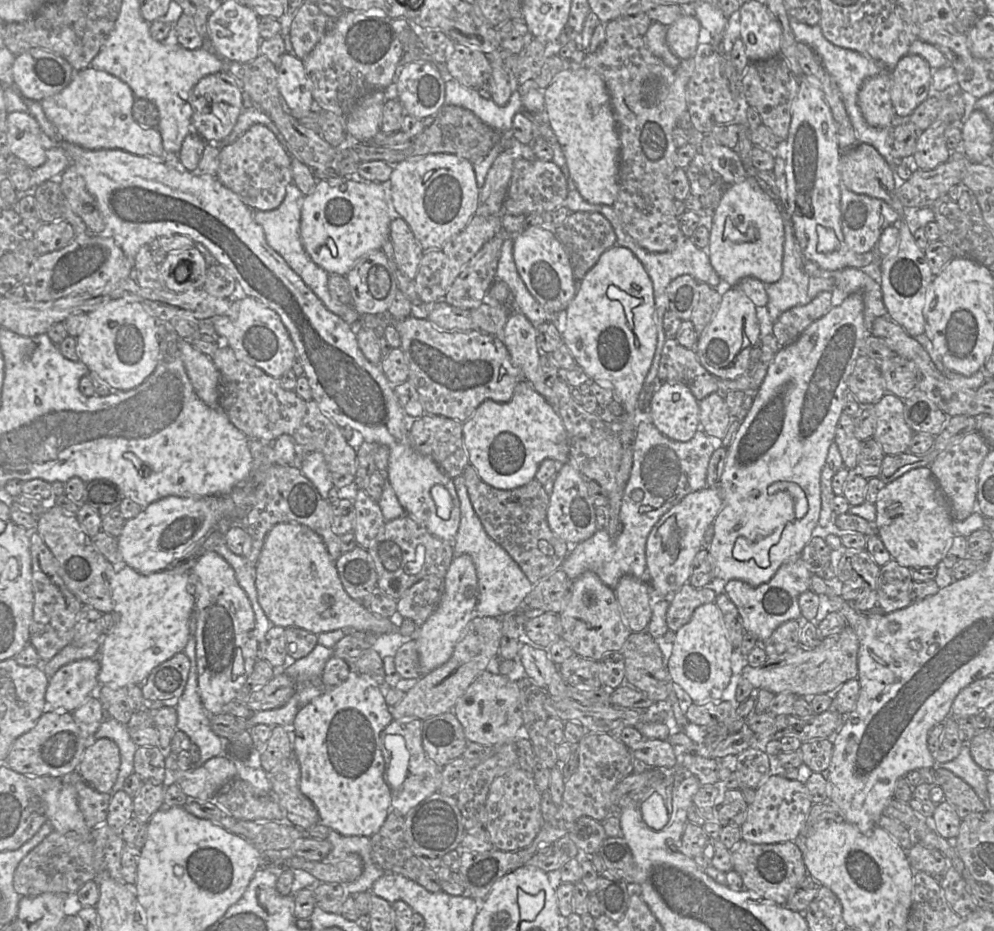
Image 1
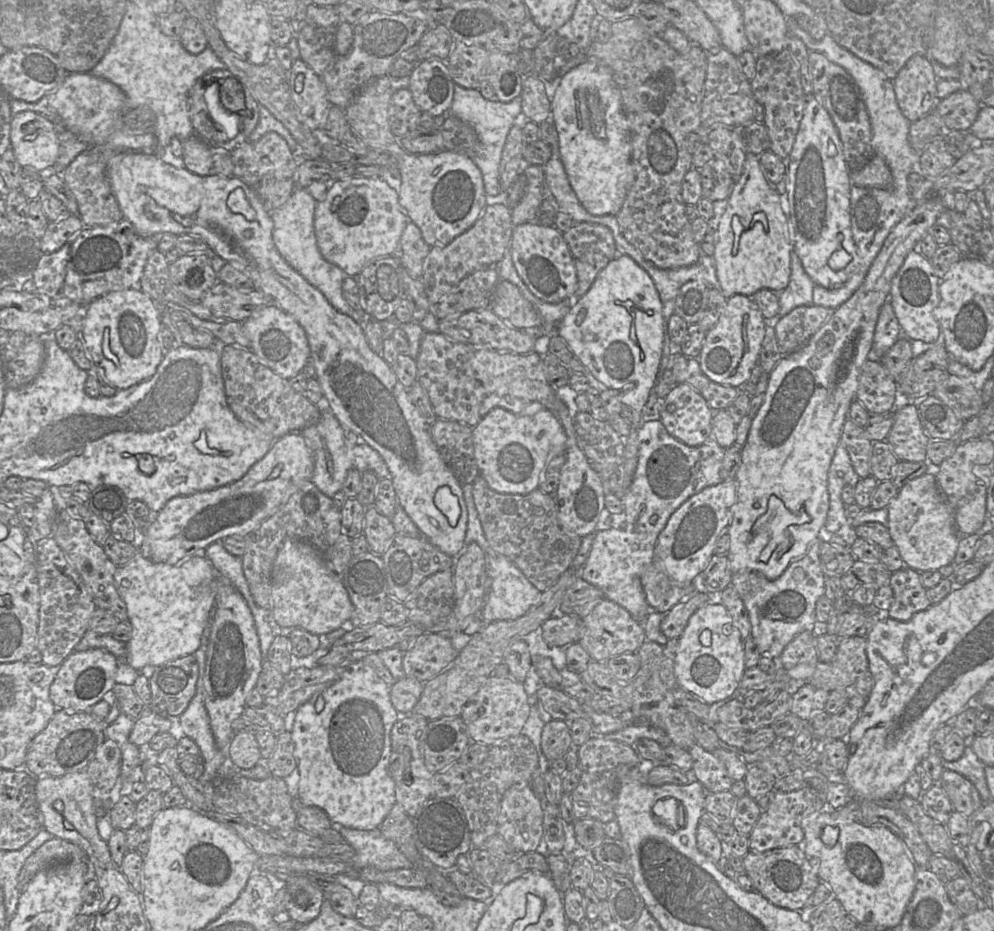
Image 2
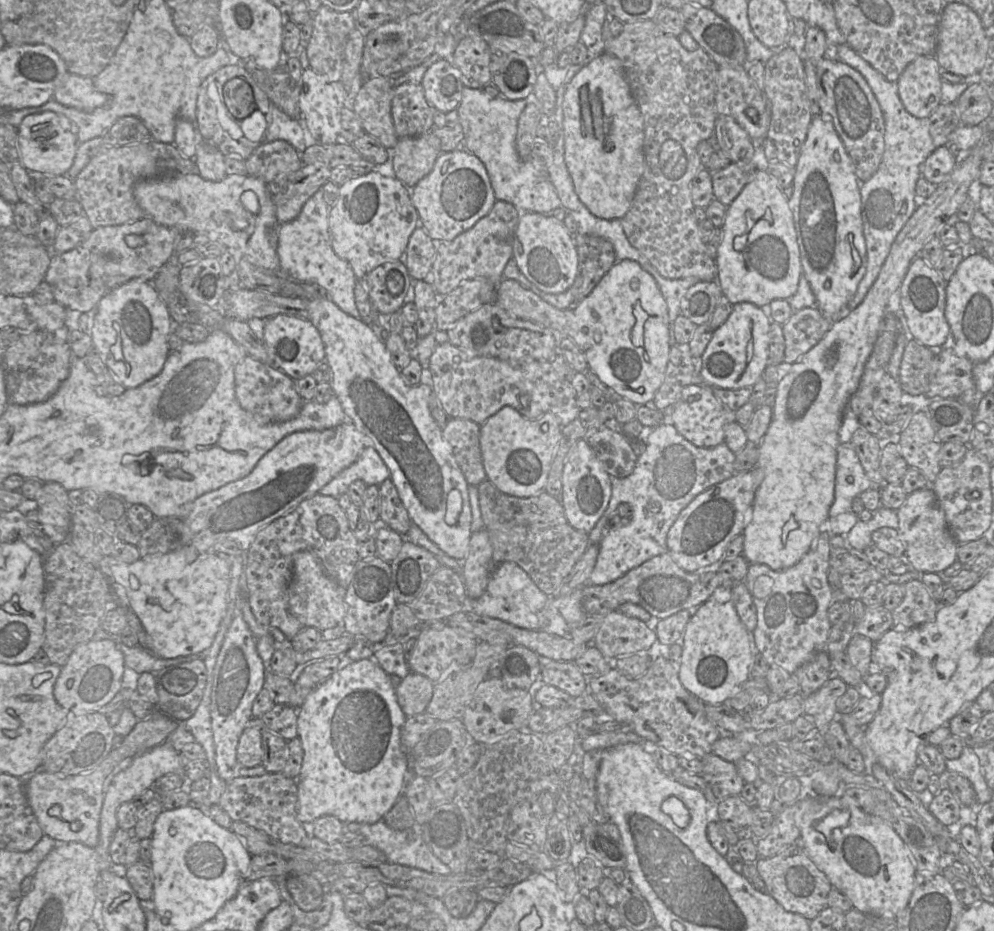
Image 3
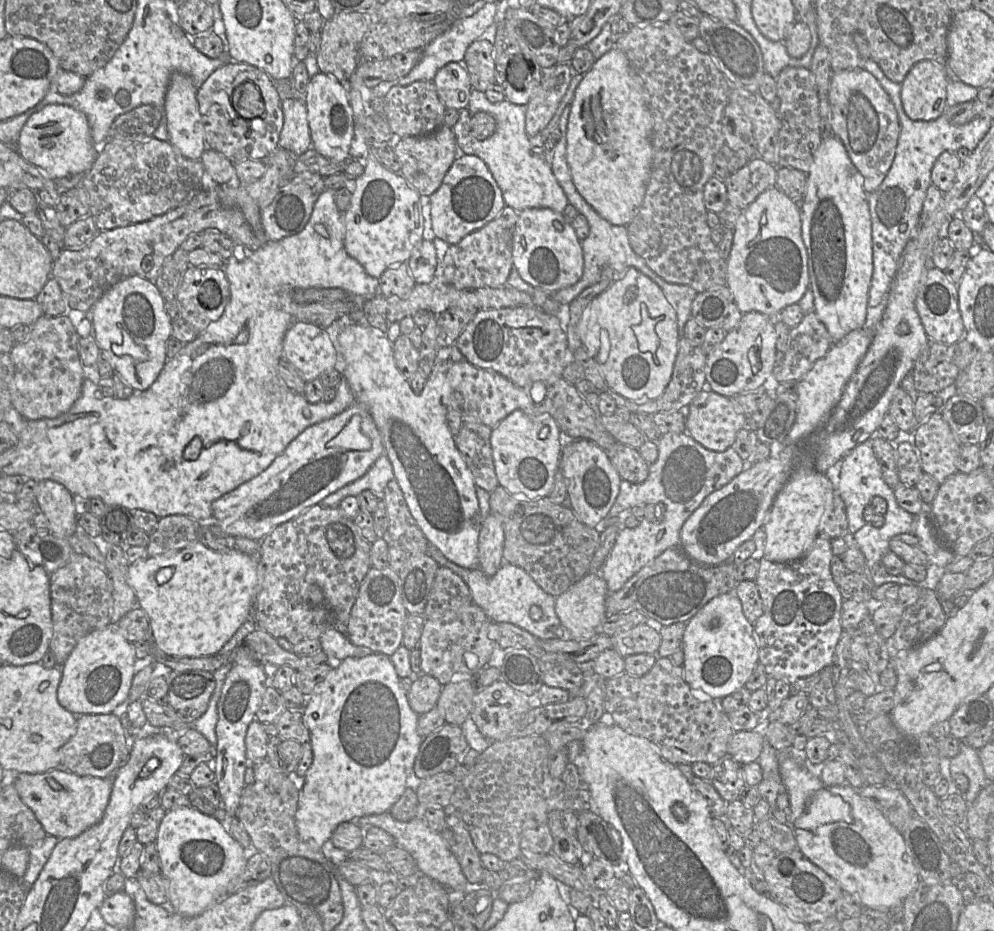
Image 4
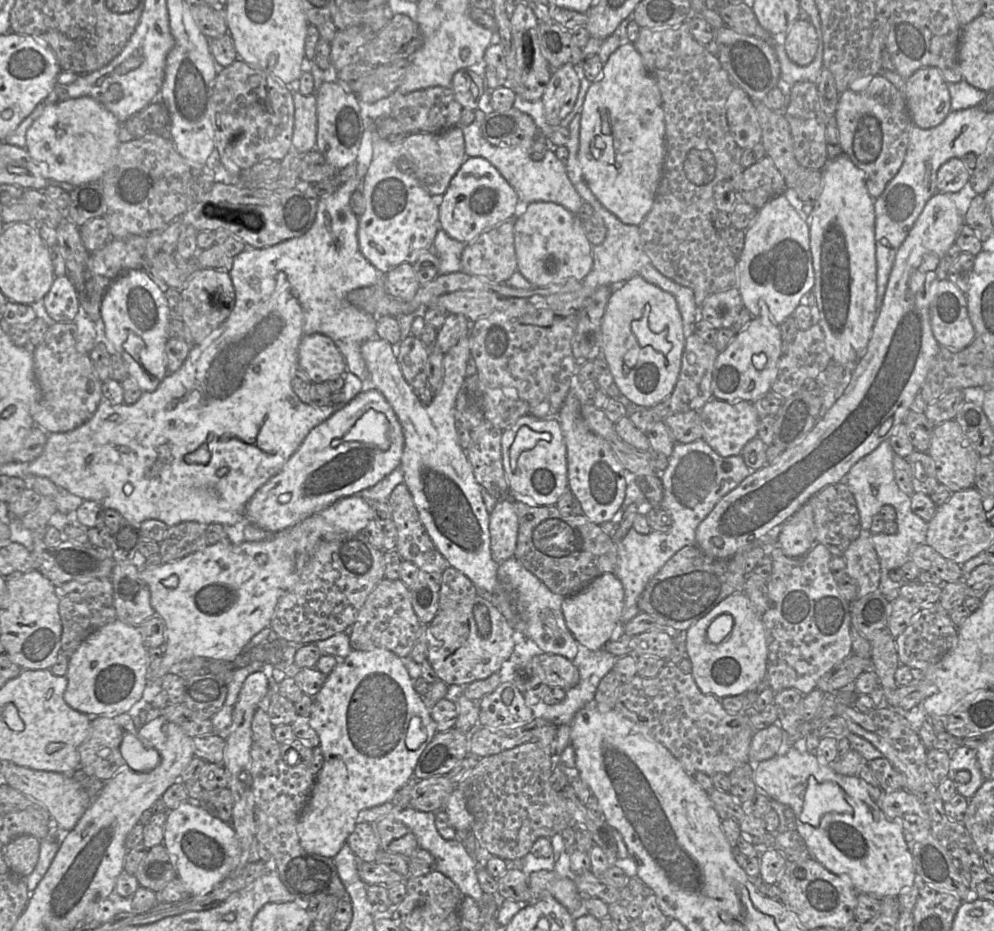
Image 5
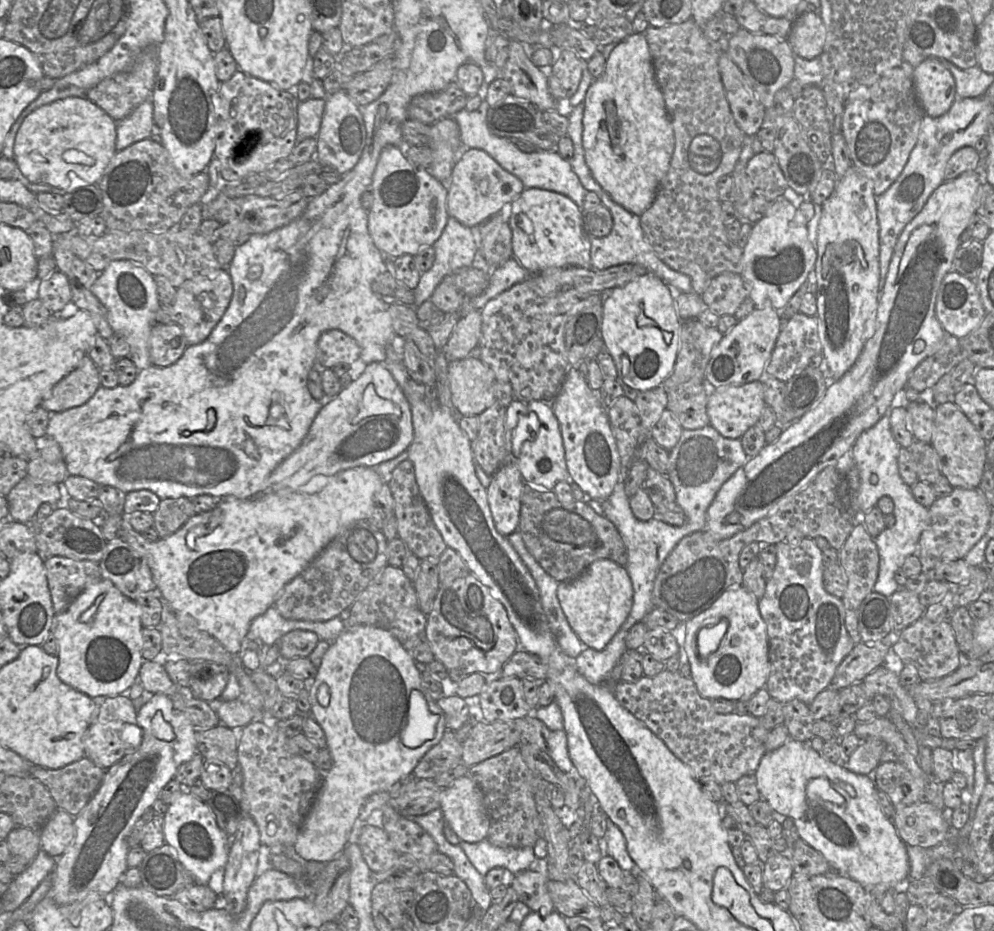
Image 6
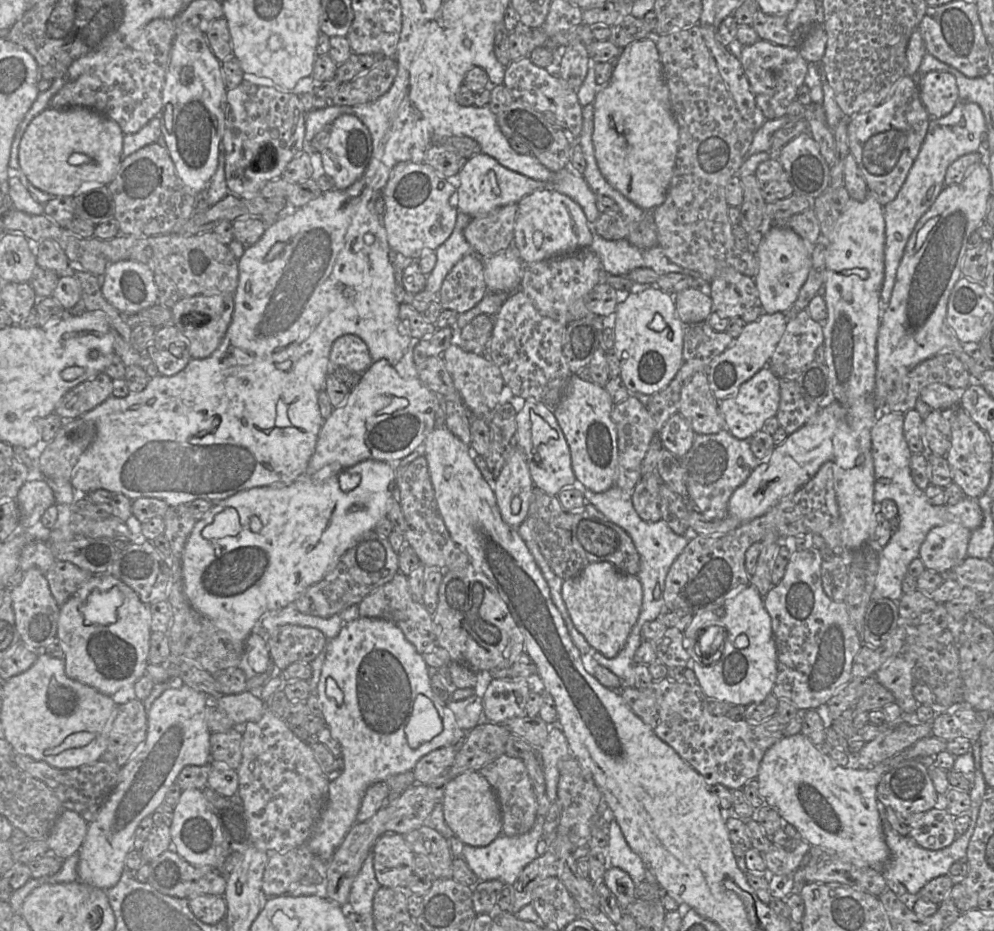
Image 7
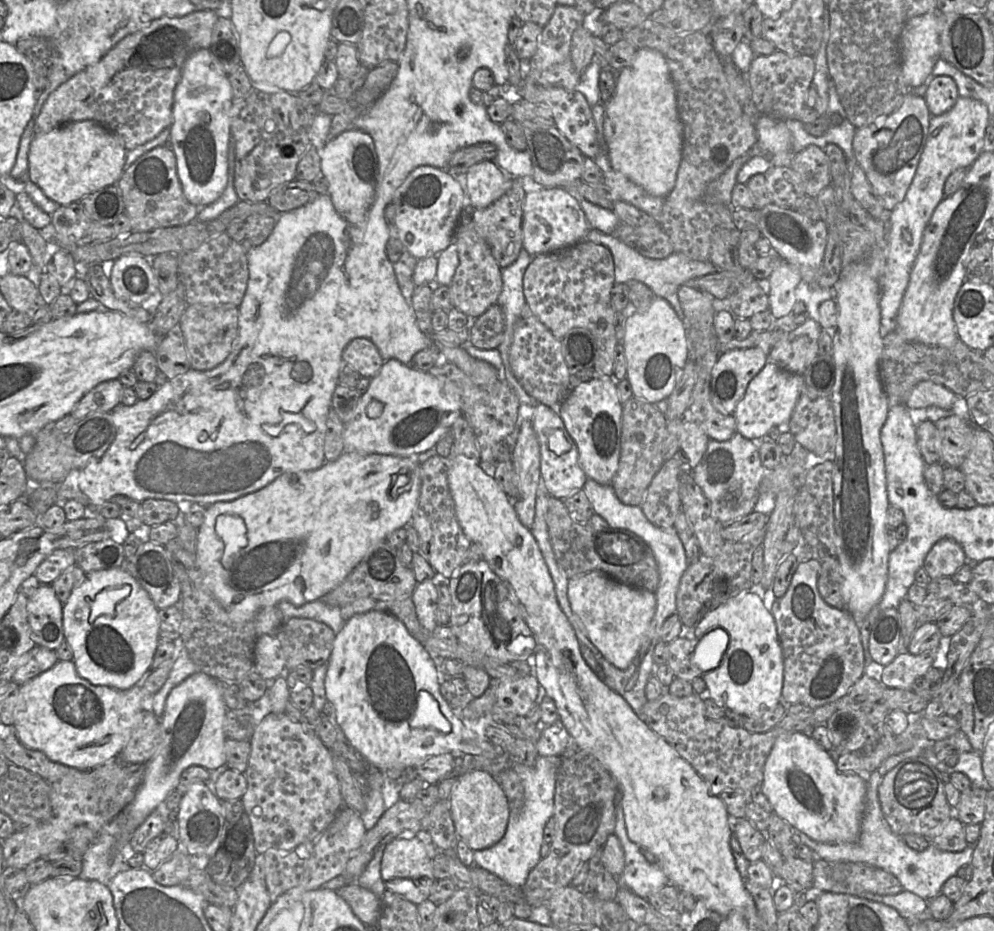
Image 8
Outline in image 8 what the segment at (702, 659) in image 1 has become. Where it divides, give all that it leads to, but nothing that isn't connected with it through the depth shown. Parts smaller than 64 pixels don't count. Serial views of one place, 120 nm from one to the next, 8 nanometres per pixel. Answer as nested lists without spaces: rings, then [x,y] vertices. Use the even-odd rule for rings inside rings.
[[[742,591],[736,597],[731,598],[724,602],[723,604],[719,605],[717,608],[712,610],[711,612],[707,613],[694,627],[693,636],[696,640],[700,640],[704,637],[707,633],[711,632],[716,628],[721,628],[727,631],[728,633],[728,645],[721,655],[721,658],[714,659],[711,661],[707,661],[705,664],[699,664],[699,668],[703,671],[702,672],[702,679],[706,684],[706,695],[713,699],[718,706],[724,707],[725,709],[731,709],[736,713],[741,714],[742,716],[746,717],[761,717],[764,713],[773,711],[776,706],[780,703],[782,697],[782,687],[783,687],[783,678],[784,678],[784,660],[783,660],[783,650],[780,643],[779,636],[776,630],[776,624],[774,617],[772,616],[771,612],[766,609],[763,604],[762,599],[756,594],[752,592]]]

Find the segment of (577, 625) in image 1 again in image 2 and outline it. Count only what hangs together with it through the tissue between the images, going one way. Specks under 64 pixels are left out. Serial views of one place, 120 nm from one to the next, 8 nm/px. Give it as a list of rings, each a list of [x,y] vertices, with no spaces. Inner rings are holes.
[[[604,598],[583,618],[583,635],[578,643],[586,650],[592,661],[606,662],[616,655],[635,653],[645,641],[643,624],[622,606]]]

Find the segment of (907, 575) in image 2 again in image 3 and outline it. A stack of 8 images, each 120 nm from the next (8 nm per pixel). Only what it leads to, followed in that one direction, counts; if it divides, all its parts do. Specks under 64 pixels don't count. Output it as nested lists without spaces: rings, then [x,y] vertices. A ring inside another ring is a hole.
[[[919,579],[904,584],[902,602],[892,611],[893,627],[896,631],[907,630],[932,622],[939,610],[937,601]]]

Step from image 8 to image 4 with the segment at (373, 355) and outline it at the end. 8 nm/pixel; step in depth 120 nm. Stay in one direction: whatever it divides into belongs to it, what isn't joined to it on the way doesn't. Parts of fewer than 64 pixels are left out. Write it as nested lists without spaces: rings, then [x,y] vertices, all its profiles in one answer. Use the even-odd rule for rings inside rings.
[[[295,321],[284,335],[282,359],[288,361],[301,377],[308,382],[335,368],[337,352],[325,329],[311,323]]]

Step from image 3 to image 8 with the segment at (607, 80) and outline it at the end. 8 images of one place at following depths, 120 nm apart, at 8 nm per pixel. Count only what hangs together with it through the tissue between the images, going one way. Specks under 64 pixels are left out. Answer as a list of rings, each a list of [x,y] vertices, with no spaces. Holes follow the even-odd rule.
[[[638,48],[631,64],[618,72],[615,92],[604,106],[604,138],[612,167],[650,195],[666,197],[676,184],[683,124],[665,56],[655,49]]]

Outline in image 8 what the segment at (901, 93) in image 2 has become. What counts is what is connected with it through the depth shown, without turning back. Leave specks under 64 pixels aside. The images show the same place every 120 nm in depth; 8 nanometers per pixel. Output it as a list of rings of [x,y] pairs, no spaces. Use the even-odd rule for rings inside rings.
[[[947,75],[935,76],[927,86],[924,99],[931,115],[948,111],[959,97],[955,80]]]

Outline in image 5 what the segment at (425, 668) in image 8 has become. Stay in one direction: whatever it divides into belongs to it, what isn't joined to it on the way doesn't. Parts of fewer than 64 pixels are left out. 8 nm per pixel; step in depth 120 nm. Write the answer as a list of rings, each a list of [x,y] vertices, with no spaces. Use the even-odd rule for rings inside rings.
[[[375,648],[369,651],[352,649],[348,656],[344,659],[340,659],[334,669],[327,675],[327,679],[321,690],[315,697],[313,697],[312,709],[309,718],[310,726],[316,731],[319,737],[319,746],[321,748],[324,761],[321,770],[315,777],[315,782],[308,801],[298,818],[297,834],[301,847],[308,854],[315,854],[333,859],[346,843],[348,836],[354,831],[359,812],[364,809],[379,806],[386,802],[391,802],[395,793],[414,775],[414,769],[420,755],[437,733],[437,725],[431,717],[430,708],[427,707],[424,698],[415,691],[413,679],[410,677],[403,660],[395,653],[385,648]],[[413,717],[419,717],[421,719],[423,727],[426,730],[427,737],[417,749],[409,750],[405,745],[405,737],[409,722]]]

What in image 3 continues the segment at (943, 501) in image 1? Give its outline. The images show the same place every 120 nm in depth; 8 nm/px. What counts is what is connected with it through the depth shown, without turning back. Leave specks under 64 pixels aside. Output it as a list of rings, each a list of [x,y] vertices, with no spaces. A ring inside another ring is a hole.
[[[931,486],[908,494],[896,510],[898,532],[905,544],[905,555],[919,573],[941,573],[958,560],[958,543],[952,536],[945,513]]]

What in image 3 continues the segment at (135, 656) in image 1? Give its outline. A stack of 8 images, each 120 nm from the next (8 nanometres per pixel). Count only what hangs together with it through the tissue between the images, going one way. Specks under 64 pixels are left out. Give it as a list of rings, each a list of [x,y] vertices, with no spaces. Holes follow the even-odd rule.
[[[181,546],[167,553],[140,557],[133,563],[103,556],[99,569],[122,585],[131,609],[147,633],[147,651],[173,659],[208,650],[227,610],[230,565],[213,552],[199,552],[193,546]]]

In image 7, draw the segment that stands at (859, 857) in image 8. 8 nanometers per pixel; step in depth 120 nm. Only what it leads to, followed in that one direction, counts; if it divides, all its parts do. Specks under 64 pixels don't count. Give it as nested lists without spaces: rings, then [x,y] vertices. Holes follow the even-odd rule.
[[[877,800],[877,807],[880,814],[885,842],[890,851],[889,861],[881,867],[881,873],[886,881],[902,884],[906,892],[917,895],[919,891],[932,879],[949,875],[950,867],[957,861],[967,858],[967,848],[976,827],[978,819],[970,820],[970,825],[963,835],[956,837],[954,842],[940,850],[929,850],[918,845],[909,836],[902,836],[892,829],[885,815],[885,806]]]

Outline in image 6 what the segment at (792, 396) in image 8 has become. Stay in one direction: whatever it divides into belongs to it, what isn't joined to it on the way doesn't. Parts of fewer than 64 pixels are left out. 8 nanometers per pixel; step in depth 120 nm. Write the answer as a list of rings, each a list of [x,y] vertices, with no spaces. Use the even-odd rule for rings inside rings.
[[[755,380],[710,392],[707,414],[710,426],[722,436],[736,439],[757,424],[765,406],[764,386],[760,380]]]

